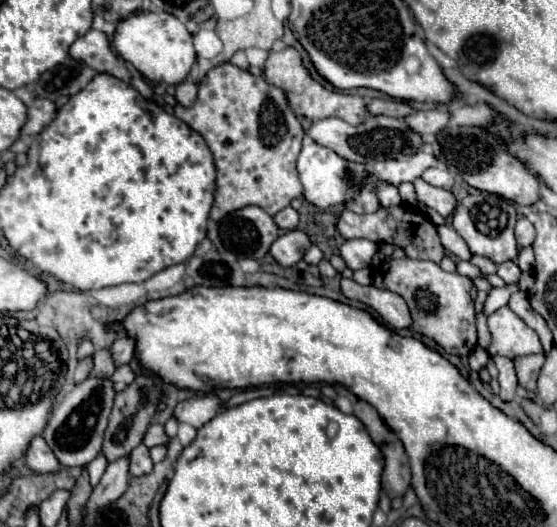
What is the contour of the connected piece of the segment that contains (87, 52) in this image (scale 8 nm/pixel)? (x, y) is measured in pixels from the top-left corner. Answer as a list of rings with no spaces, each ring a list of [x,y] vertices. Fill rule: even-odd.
[[[89,30],[85,36],[77,38],[77,42],[73,42],[73,46],[69,48],[69,54],[71,54],[71,58],[85,62],[87,66],[91,66],[97,72],[107,72],[107,74],[131,84],[143,98],[153,96],[153,90],[143,80],[143,76],[133,74],[129,68],[125,68],[119,62],[119,58],[111,50],[109,38],[103,32]]]

